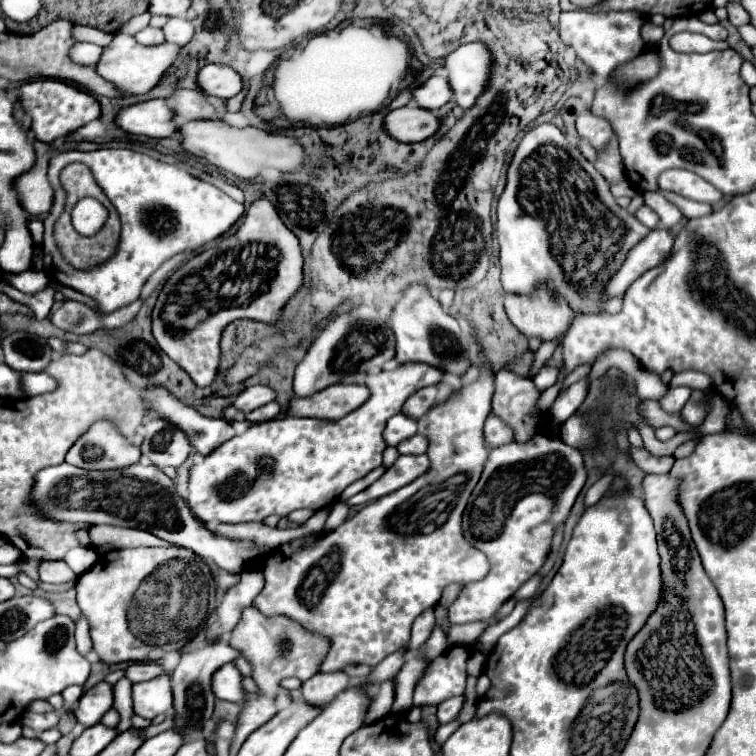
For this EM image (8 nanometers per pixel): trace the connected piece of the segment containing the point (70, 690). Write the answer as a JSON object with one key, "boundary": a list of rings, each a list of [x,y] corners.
{"boundary":[[[68,686],[68,688],[62,692],[62,696],[64,696],[64,702],[66,702],[66,706],[64,706],[62,712],[66,712],[66,710],[70,710],[70,708],[80,700],[80,696],[82,696],[82,686]]]}

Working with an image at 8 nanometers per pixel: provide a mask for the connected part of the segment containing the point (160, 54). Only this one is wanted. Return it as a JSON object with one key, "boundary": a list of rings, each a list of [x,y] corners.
{"boundary":[[[116,34],[114,40],[110,42],[110,46],[104,48],[104,54],[102,54],[96,70],[102,78],[114,82],[122,92],[126,92],[130,96],[146,94],[154,86],[160,84],[164,72],[176,62],[180,48],[182,46],[170,44],[170,42],[164,42],[164,44],[158,44],[158,46],[142,46],[130,34]]]}

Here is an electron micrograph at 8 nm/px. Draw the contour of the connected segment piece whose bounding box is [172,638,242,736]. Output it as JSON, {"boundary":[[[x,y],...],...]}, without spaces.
{"boundary":[[[214,640],[208,642],[204,648],[184,654],[180,658],[180,664],[172,672],[172,688],[174,688],[174,710],[176,710],[176,728],[182,732],[182,736],[188,736],[188,732],[200,732],[200,728],[210,720],[212,708],[214,708],[214,692],[212,692],[212,674],[226,662],[236,660],[242,656],[236,648],[232,648],[226,640]]]}

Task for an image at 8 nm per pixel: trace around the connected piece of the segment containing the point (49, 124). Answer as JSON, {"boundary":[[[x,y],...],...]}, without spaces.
{"boundary":[[[60,80],[26,82],[20,88],[20,92],[22,92],[20,102],[24,110],[32,116],[32,130],[36,134],[36,140],[40,142],[52,142],[60,136],[66,136],[100,116],[100,104],[94,96]]]}

